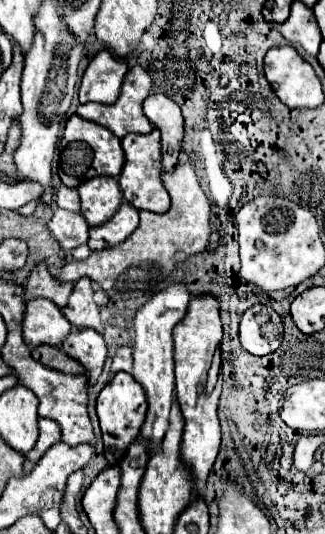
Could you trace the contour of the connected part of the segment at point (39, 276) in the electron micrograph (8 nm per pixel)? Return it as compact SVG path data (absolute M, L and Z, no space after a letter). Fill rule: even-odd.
M38 263L24 285L24 301L36 299L36 297L46 297L46 299L54 301L58 307L64 307L68 303L72 287L74 287L72 283L62 285L60 281L56 281L48 273L46 263Z

